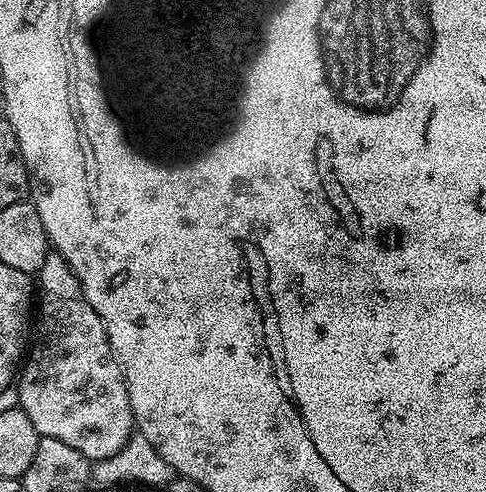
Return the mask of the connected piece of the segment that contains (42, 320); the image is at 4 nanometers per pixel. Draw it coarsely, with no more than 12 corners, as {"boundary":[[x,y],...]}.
{"boundary":[[57,252],[16,378],[38,435],[94,462],[135,437],[108,332]]}

